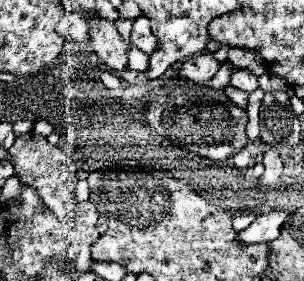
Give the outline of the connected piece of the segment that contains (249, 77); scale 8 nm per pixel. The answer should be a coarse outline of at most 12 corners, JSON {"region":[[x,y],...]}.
{"region":[[235,71],[229,85],[251,93],[257,77],[251,71]]}

